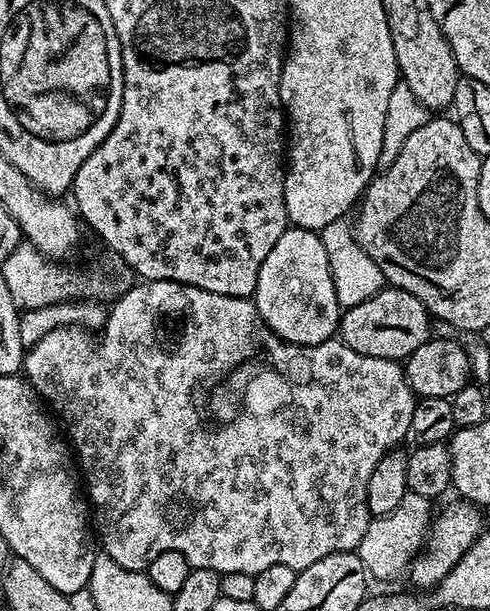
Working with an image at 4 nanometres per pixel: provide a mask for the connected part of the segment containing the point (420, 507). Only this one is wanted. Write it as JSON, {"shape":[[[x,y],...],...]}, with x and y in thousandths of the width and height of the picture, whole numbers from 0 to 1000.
{"shape":[[[829,804],[816,825],[798,840],[765,845],[757,849],[751,867],[743,867],[743,881],[735,881],[729,894],[735,920],[743,920],[749,938],[771,949],[804,949],[827,938],[845,912],[861,902],[869,889],[869,872],[878,867],[882,849],[882,818],[839,804]]]}

